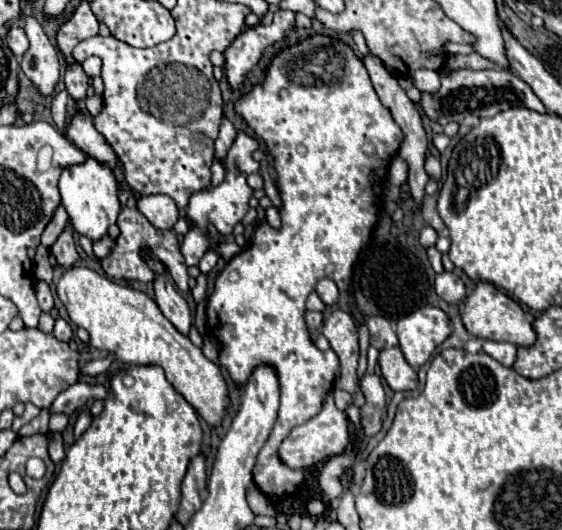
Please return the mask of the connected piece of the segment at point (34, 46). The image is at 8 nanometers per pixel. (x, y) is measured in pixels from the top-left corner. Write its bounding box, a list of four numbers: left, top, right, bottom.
[20,16,58,94]

